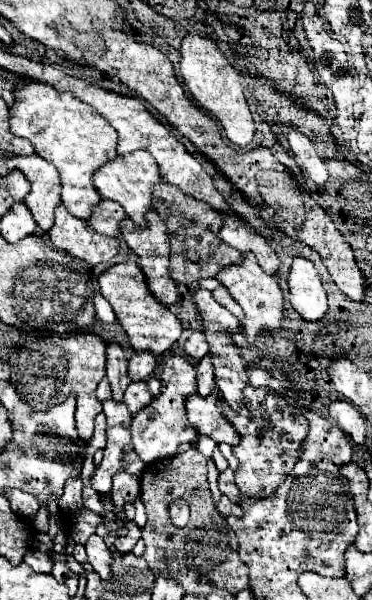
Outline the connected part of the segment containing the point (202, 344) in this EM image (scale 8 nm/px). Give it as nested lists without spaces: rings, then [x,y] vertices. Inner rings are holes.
[[[196,330],[184,344],[184,352],[194,360],[200,362],[206,354],[208,354],[208,344],[206,344],[206,336],[202,330]]]

